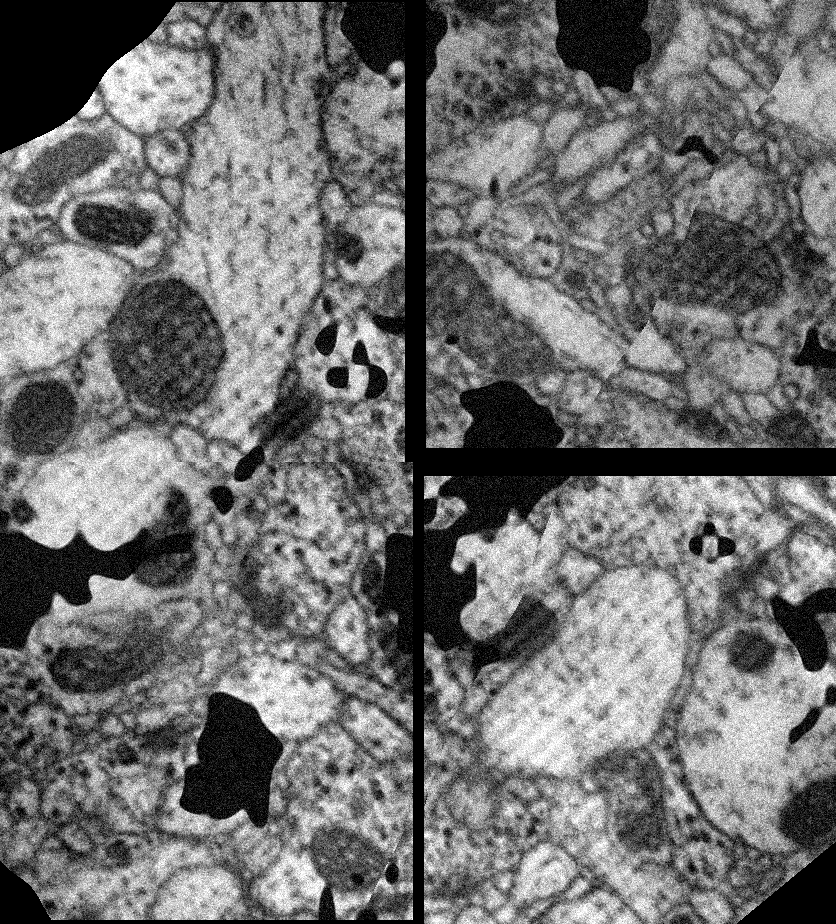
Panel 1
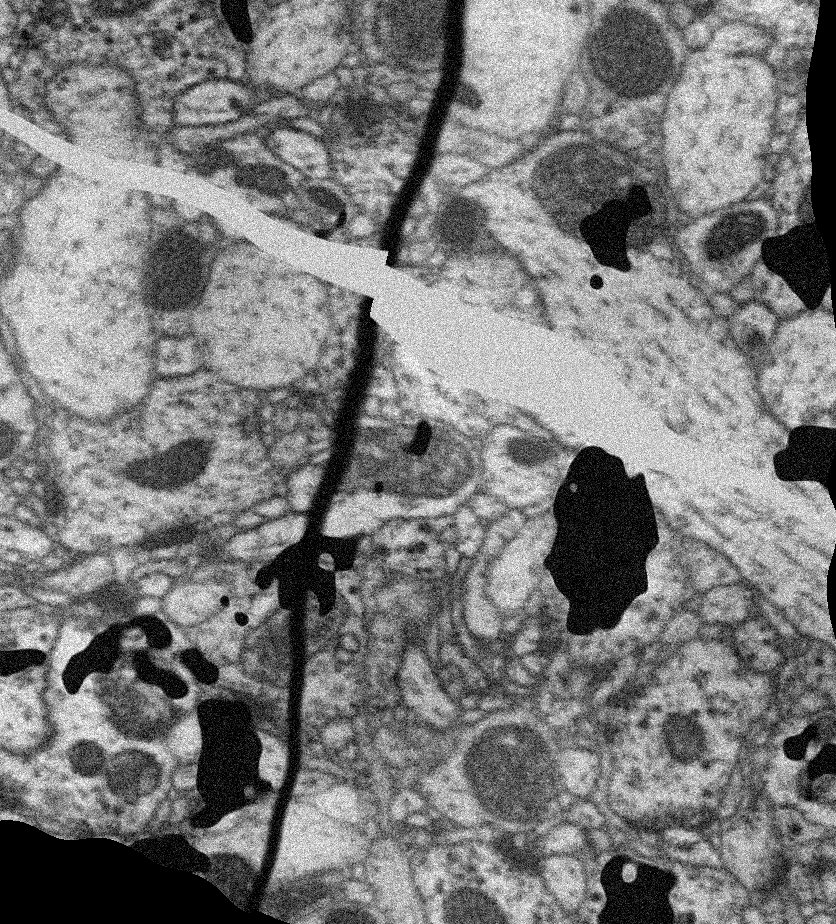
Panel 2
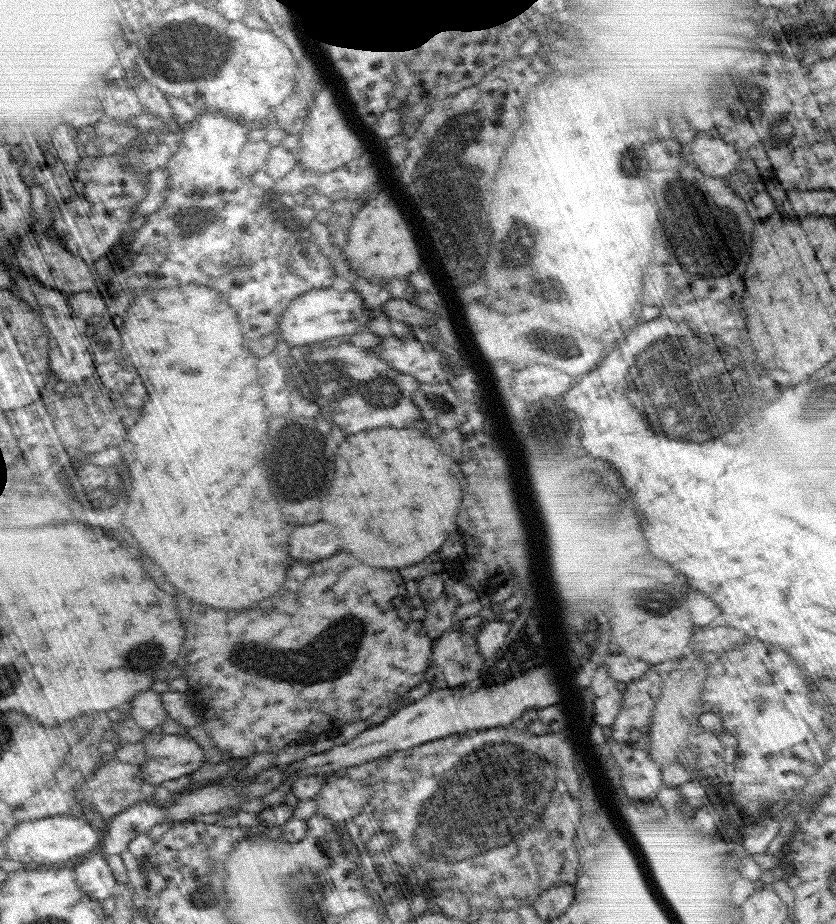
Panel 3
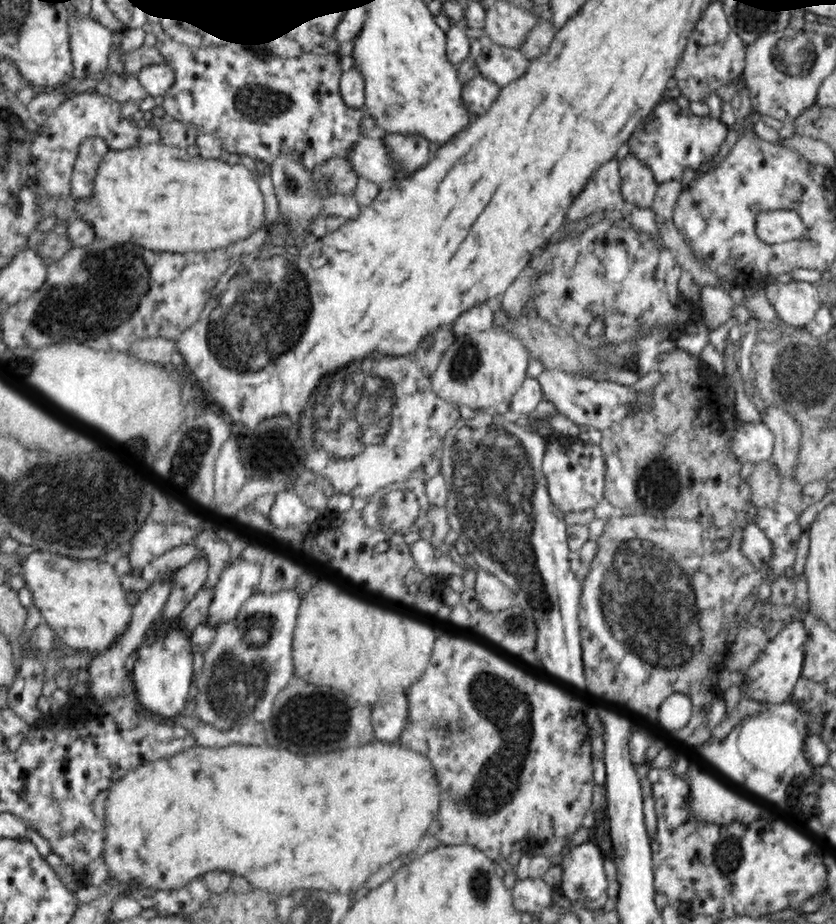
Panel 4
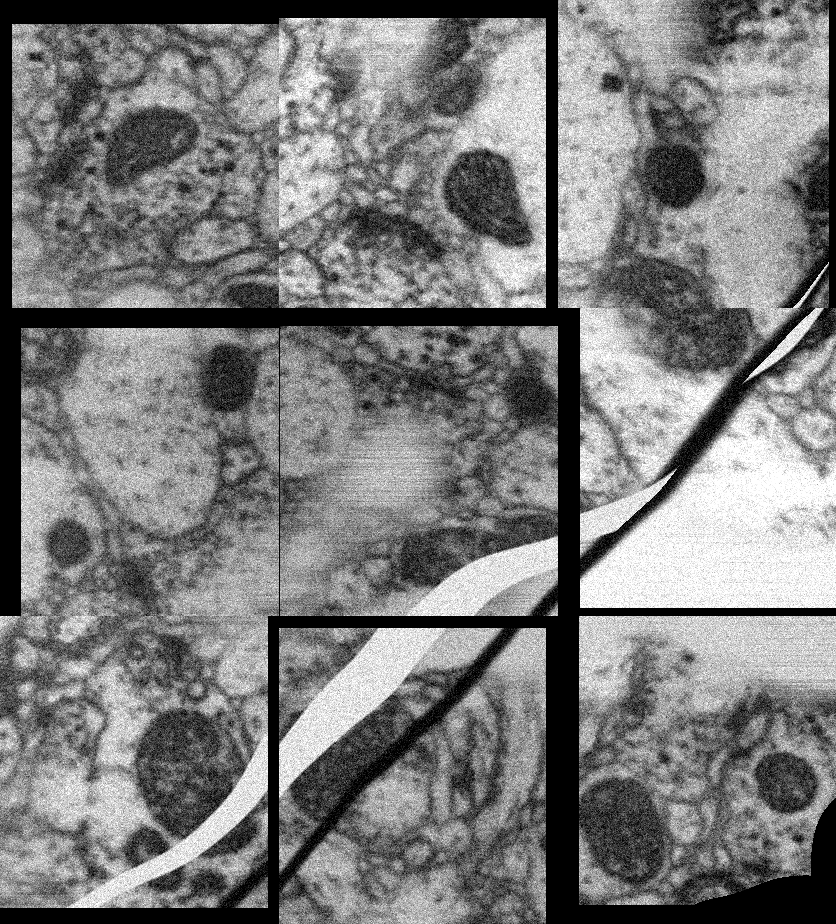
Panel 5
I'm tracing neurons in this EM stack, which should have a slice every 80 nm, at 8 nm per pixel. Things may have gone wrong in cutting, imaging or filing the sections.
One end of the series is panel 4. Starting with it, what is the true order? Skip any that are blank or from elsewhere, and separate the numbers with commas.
4, 3, 2, 1, 5

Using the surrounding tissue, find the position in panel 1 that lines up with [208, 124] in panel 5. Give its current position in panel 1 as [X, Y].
[302, 824]

